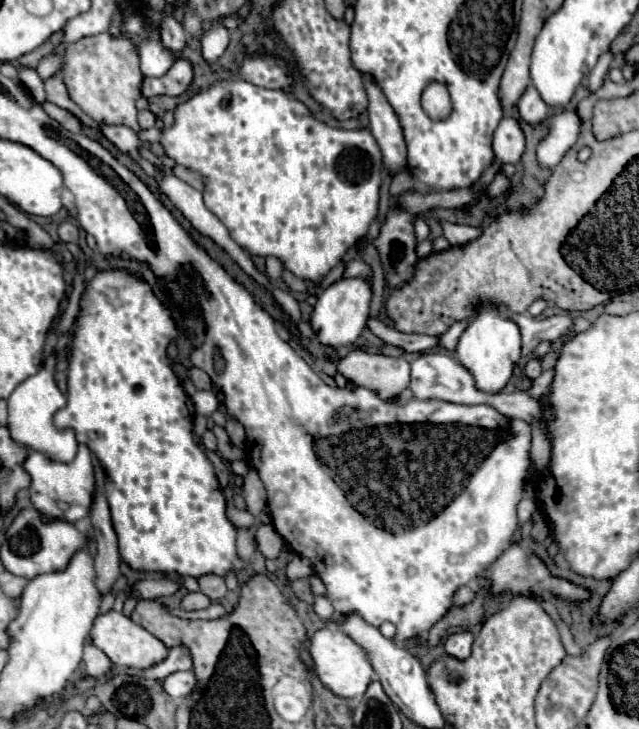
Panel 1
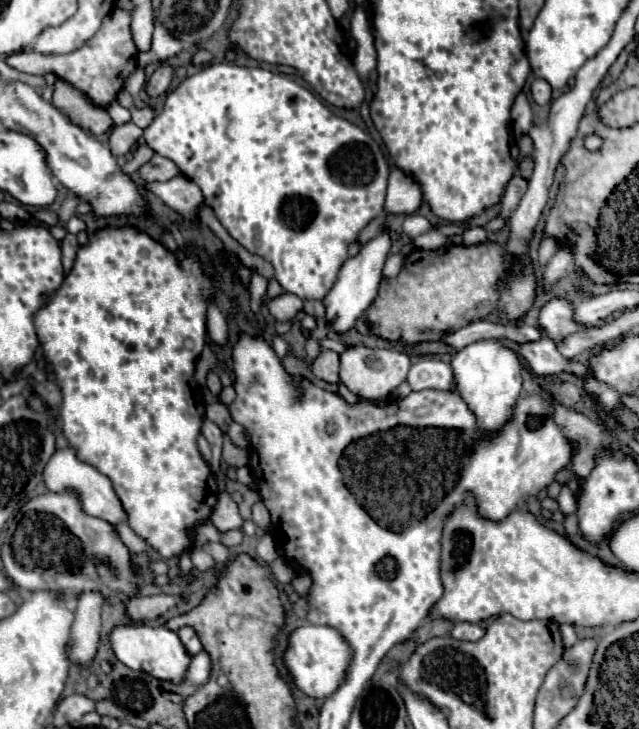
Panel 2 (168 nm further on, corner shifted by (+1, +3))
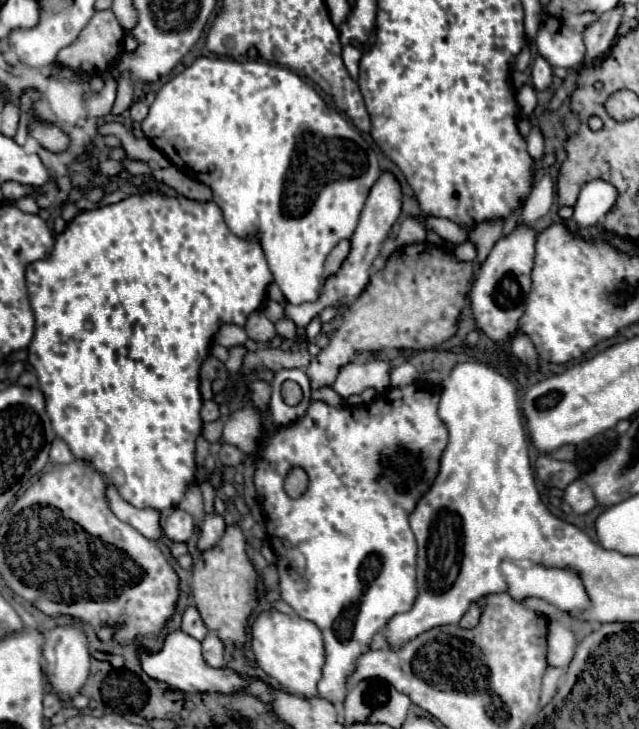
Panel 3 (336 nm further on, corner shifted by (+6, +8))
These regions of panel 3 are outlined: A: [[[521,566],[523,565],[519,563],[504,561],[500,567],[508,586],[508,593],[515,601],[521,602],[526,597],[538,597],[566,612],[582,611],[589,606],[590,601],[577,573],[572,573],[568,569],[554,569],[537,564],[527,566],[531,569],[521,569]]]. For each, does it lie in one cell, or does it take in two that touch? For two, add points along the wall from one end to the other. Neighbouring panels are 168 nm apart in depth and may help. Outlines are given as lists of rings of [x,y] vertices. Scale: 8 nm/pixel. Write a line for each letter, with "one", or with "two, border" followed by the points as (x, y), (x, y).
A: one

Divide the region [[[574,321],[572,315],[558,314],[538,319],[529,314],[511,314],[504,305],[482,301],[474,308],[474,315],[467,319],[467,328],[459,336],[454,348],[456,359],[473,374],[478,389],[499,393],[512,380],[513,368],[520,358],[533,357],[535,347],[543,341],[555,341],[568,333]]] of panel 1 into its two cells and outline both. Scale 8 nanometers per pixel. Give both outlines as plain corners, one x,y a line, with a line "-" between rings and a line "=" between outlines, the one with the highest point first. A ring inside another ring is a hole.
482,301
467,319
467,328
454,348
456,359
473,374
478,389
499,393
512,380
513,368
521,358
522,338
519,326
511,320
509,309
493,301
=
567,313
540,320
529,314
514,314
511,320
517,323
521,333
521,358
533,357
537,345
543,341
555,341
561,335
568,333
574,323
572,315

